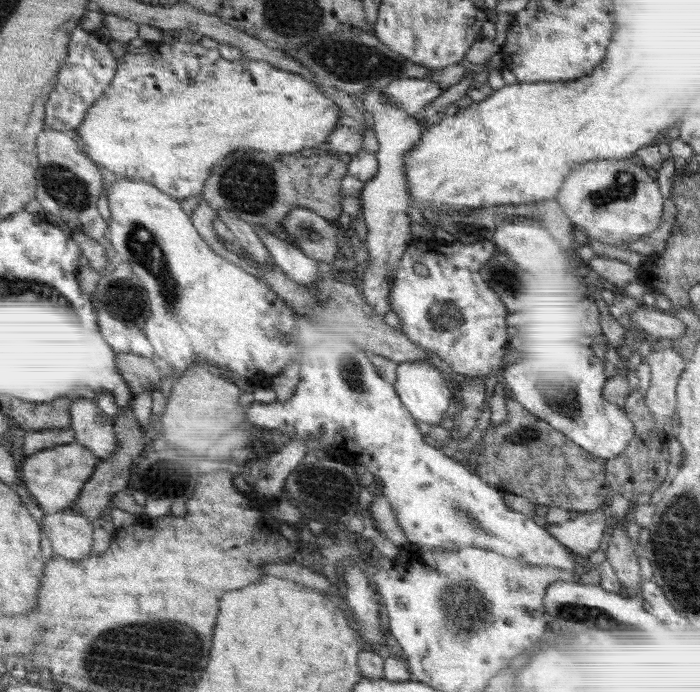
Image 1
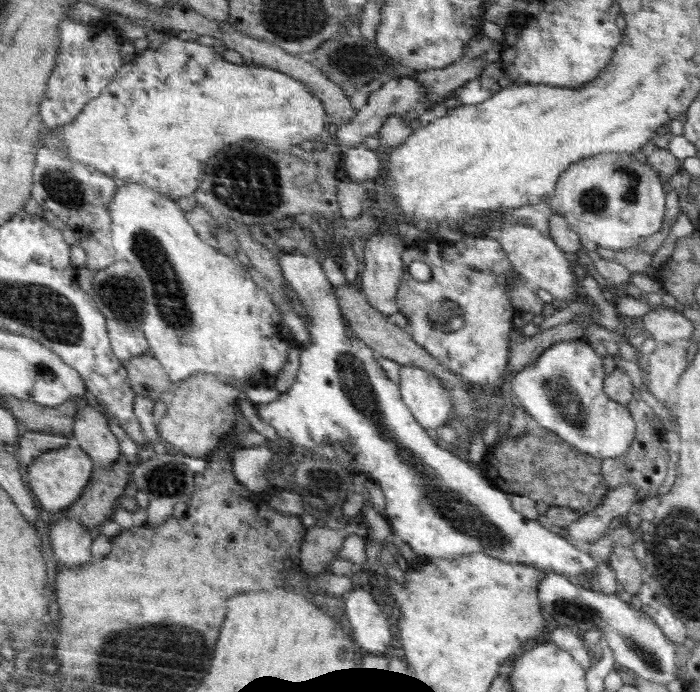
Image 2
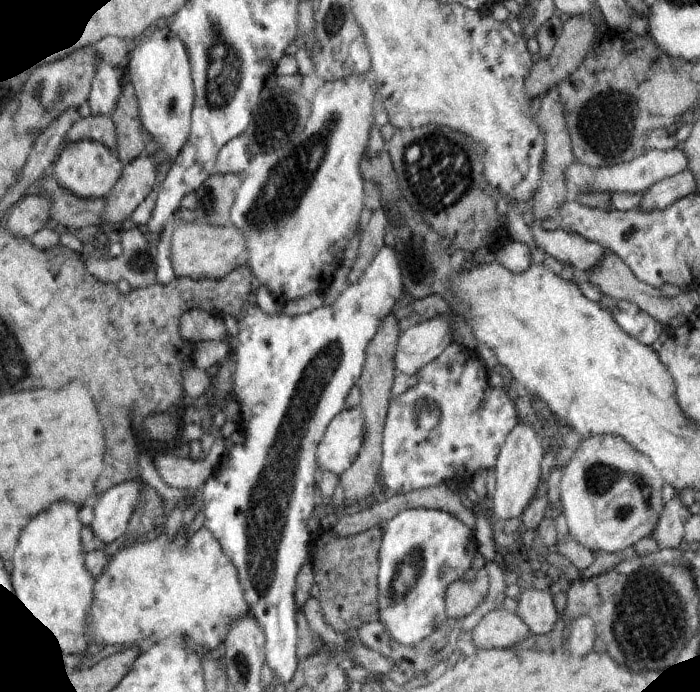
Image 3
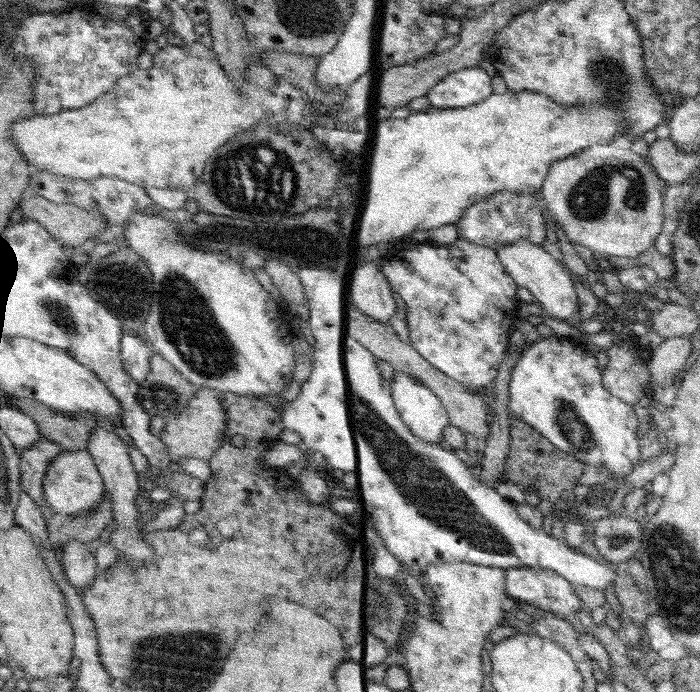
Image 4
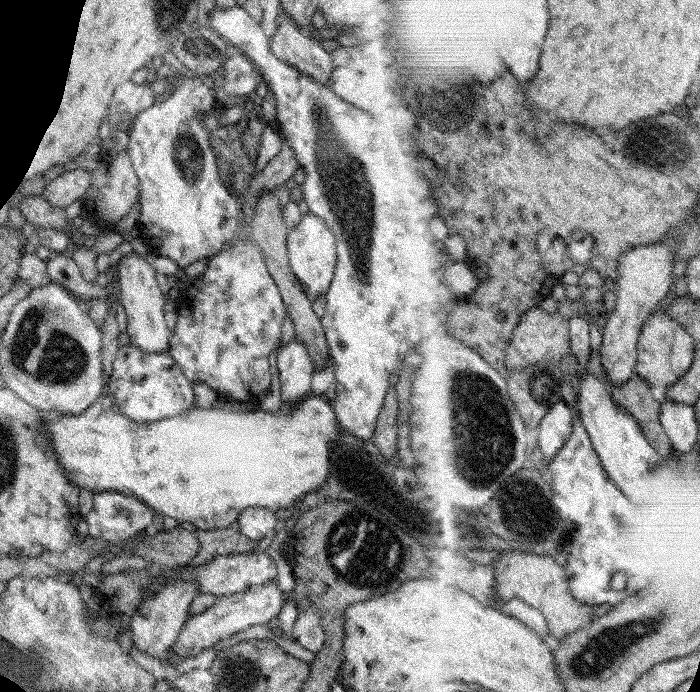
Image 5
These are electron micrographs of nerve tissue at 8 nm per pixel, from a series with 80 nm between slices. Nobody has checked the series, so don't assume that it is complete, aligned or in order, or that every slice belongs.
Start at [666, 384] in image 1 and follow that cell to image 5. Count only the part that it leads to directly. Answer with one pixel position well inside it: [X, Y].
[61, 191]

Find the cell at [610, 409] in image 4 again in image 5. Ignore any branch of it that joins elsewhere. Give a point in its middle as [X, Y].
[187, 215]

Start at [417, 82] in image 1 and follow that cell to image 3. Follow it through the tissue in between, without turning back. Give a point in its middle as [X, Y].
[569, 249]

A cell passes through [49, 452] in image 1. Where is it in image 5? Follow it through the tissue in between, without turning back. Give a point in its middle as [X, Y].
[663, 347]

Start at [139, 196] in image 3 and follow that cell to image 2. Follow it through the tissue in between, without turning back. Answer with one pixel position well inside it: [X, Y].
[93, 435]

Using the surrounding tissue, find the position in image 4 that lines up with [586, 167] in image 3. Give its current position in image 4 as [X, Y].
[338, 51]

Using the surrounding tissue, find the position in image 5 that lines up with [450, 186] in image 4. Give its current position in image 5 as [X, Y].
[172, 437]

